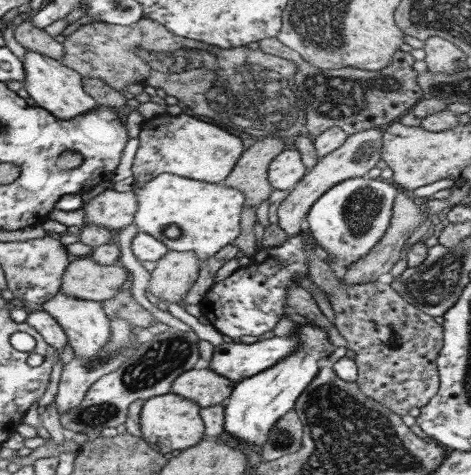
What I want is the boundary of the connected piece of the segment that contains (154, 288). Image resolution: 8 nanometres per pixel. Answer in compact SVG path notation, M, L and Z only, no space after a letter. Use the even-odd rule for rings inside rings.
M168 250L150 272L146 285L149 294L161 302L165 300L179 305L200 274L199 263L194 252Z

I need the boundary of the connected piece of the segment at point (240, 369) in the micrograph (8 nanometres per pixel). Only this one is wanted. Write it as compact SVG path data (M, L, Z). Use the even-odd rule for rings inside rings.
M273 337L267 340L256 341L252 340L233 340L229 344L221 343L215 346L211 361L207 365L207 370L211 370L227 380L239 382L241 379L247 379L249 376L254 376L269 366L281 361L283 358L289 357L295 352L298 346L296 338L288 337Z

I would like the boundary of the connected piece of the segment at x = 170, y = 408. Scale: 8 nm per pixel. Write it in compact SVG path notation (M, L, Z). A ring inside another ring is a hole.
M172 393L148 398L143 401L139 412L141 438L152 450L161 455L173 450L185 451L198 444L205 435L199 410L200 407L193 401Z

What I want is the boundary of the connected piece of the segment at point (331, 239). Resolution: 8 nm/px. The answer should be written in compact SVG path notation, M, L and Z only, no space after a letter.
M361 176L338 182L311 204L305 225L317 246L331 257L328 264L336 273L342 272L355 259L361 259L379 241L390 223L396 194L396 187L390 181Z

